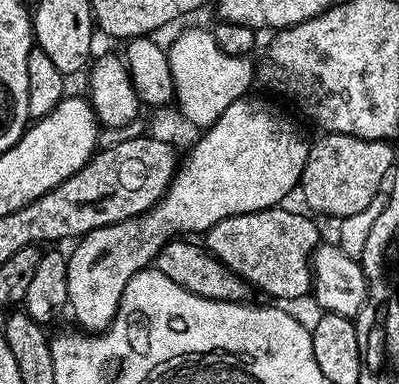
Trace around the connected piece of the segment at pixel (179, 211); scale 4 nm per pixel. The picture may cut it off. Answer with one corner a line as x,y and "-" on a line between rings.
245,96
234,100
234,104
230,104
230,108
226,108
226,112
222,112
220,119
210,127
203,131
204,134
196,142
196,147
189,152
188,155
183,155
182,161
179,163
176,175
172,177
172,182
168,186
167,192
163,198
152,207
146,214
140,214
136,218
130,220
122,220
118,224
110,224
106,228
98,228
94,232
84,235
75,243
76,246
67,255
68,259
68,304
74,311
76,309
76,322
81,331
84,332
103,332
107,330
109,324
114,320
114,316
118,312
118,304
122,300
122,292
126,288
126,284
137,274
139,270
147,270
155,263
159,252
167,243
175,239
177,235
192,236
188,234
203,235
214,224
218,224
218,220
226,220
230,216
238,216
239,214
249,214
250,212
258,212
259,210
270,210
281,205
280,202
287,196
291,190
295,191
300,184
300,177
306,168
306,160
308,159
309,139
304,139
304,134
300,131
300,126
296,122
291,122
290,119
284,118
284,114
280,110
271,110
264,102
259,102
253,96

